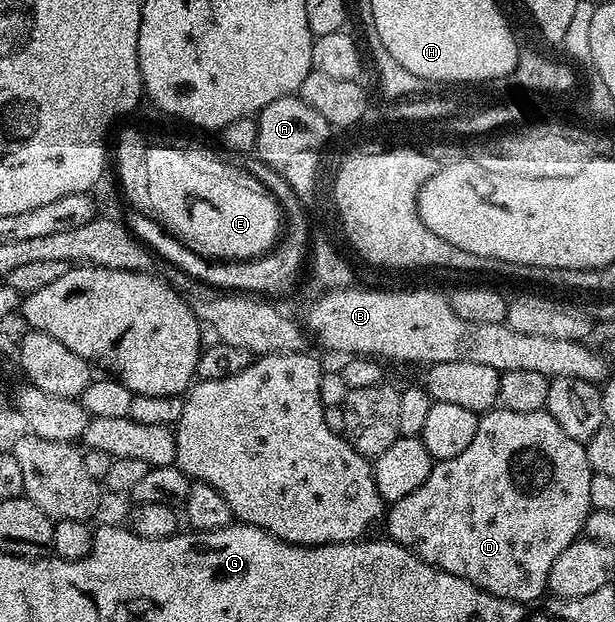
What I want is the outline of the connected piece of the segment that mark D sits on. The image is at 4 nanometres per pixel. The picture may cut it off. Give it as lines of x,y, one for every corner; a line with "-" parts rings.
494,408
486,410
477,420
477,431
475,440
459,452
459,456
451,456
451,460
442,462
434,461
431,472
411,496
403,496
403,500
392,503
384,515
385,530
392,541
397,542
403,548
407,548
415,556
419,556
427,564
436,566
443,572
451,572
455,576
465,578
471,584
475,584
479,589
485,590
489,594
494,594
500,598
506,598
512,602
522,604
533,604
533,601
544,599
549,588
549,577
551,576
551,564
559,560
559,552
567,548
573,542
582,537
585,529
585,521
589,511
593,509
591,504
591,476
593,469
587,464
587,452
584,445
577,442
545,410
539,412
511,412
504,408

